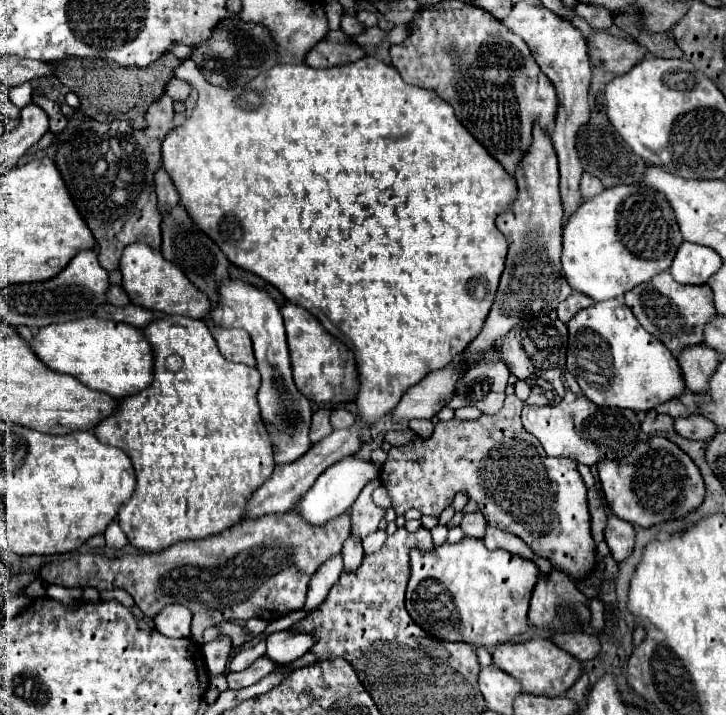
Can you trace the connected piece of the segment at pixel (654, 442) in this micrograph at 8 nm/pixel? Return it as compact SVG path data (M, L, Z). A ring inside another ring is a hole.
M654 435L638 443L636 449L626 457L618 461L604 459L596 467L610 511L616 517L640 527L650 527L666 519L684 517L704 499L704 481L698 467L666 437Z

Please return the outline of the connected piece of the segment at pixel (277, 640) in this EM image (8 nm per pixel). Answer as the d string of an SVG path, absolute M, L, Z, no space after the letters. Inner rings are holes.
M278 631L268 635L264 657L274 661L276 665L288 665L294 659L308 653L312 645L314 645L314 637L294 633L294 631Z

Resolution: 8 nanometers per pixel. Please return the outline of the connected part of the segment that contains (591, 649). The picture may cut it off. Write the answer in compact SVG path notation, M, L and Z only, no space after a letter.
M570 631L570 633L554 633L552 635L552 643L558 645L560 649L564 649L566 653L570 653L572 657L576 657L578 661L588 661L594 659L596 653L600 651L598 639L582 633L582 631Z

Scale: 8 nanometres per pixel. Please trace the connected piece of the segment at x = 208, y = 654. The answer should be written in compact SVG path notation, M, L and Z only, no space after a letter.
M220 635L218 639L202 645L202 653L206 659L208 671L212 675L226 671L230 659L232 659L232 649L234 649L234 645L232 645L232 639L228 635Z

